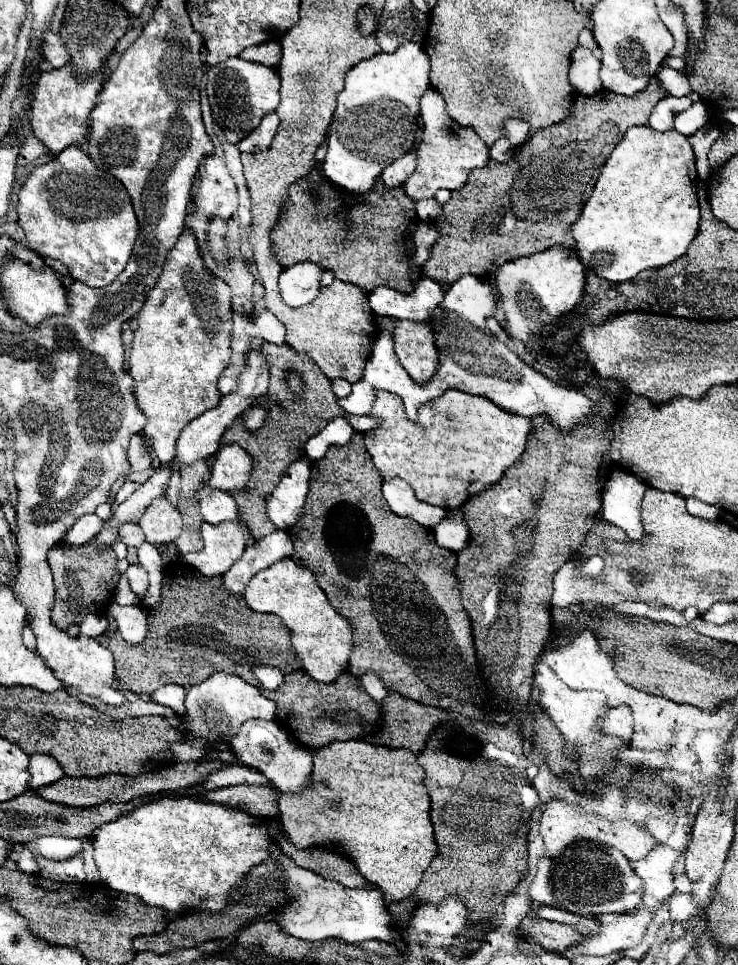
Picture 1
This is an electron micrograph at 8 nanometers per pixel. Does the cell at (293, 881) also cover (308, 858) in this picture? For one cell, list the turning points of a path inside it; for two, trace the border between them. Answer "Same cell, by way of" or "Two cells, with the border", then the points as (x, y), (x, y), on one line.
Two cells, with the border (282, 854), (291, 857), (298, 867), (309, 869), (330, 881), (337, 881), (346, 887), (376, 887)

